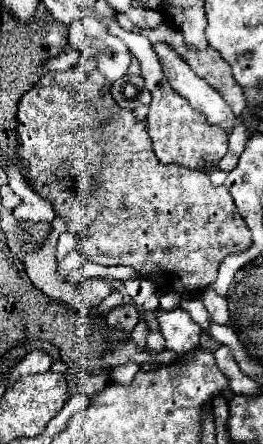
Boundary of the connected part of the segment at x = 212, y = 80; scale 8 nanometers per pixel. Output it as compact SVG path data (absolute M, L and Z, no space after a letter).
M183 47L177 53L179 57L183 57L183 61L187 61L187 65L191 65L191 69L199 77L203 77L211 87L215 87L221 97L231 105L235 115L241 117L245 109L245 97L239 83L233 79L231 67L221 59L221 55L211 47L207 47L205 51L191 51Z

